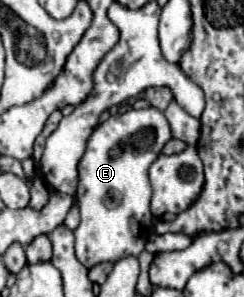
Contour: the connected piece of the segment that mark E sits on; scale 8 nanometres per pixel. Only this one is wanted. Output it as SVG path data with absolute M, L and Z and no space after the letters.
M153 106L115 114L93 130L79 164L79 188L75 194L81 210L81 224L75 230L75 254L85 268L139 256L145 250L145 242L153 230L147 170L169 140L169 122Z

